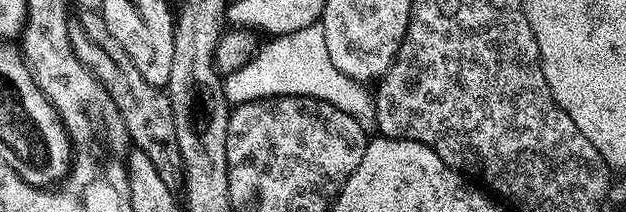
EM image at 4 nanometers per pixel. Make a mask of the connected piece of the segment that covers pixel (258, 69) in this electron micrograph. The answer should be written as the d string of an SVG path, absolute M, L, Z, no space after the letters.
M322 26L297 29L297 33L276 35L266 42L248 63L237 69L237 73L223 79L223 91L227 95L228 104L242 105L274 101L284 95L304 95L329 101L329 105L337 105L341 113L349 113L349 117L353 117L365 128L374 124L375 100L372 92L364 84L338 71L329 61L329 49L325 49Z

